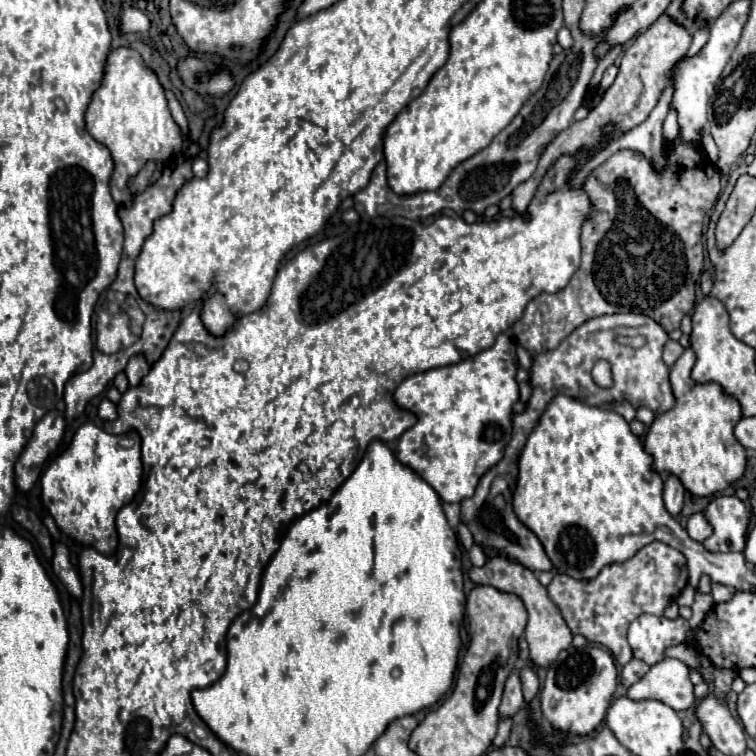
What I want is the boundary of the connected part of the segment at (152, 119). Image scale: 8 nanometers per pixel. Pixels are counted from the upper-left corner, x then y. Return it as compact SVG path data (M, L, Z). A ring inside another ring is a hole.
M124 46L112 50L108 56L102 86L94 92L92 102L86 110L86 128L92 138L96 138L112 152L112 198L118 206L126 204L126 208L134 198L128 190L128 180L136 176L136 172L148 160L154 160L156 164L166 162L170 156L178 154L184 144L182 130L168 110L164 88L158 82L158 76L144 64L142 56L136 50Z

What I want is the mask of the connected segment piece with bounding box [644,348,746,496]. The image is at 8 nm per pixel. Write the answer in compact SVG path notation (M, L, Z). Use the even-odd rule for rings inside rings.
M686 348L684 354L676 360L670 372L670 382L672 390L676 396L676 406L666 410L664 414L658 414L652 426L648 428L648 434L644 438L644 450L654 458L654 470L664 472L664 474L674 474L682 480L684 488L690 490L694 496L712 496L714 492L720 492L734 484L736 480L742 478L744 468L746 468L746 448L736 440L734 436L734 426L742 418L740 412L740 402L726 394L720 384L716 382L706 382L698 384L692 380L690 370L696 362L696 354L692 348Z

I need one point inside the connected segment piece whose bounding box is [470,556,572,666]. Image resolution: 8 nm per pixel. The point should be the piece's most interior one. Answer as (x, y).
(547, 634)

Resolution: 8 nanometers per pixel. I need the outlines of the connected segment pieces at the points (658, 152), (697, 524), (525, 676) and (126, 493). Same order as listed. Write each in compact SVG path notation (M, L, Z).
M672 86L666 88L662 94L660 94L660 100L656 104L656 108L650 112L650 116L638 124L636 128L632 128L630 132L626 132L624 136L616 138L612 144L608 144L602 152L598 152L586 166L584 166L584 172L574 180L574 186L582 186L584 178L588 176L588 172L592 172L594 168L598 168L608 156L612 156L614 152L618 150L624 150L624 148L630 148L630 150L636 150L640 152L646 160L652 162L654 170L662 172L666 168L666 150L668 150L668 144L664 142L662 138L662 122L668 114L668 104L670 104L670 98L672 98Z
M702 512L690 516L690 520L686 524L686 530L688 530L688 536L696 542L704 542L712 534L712 526L708 524L708 520L704 518Z
M522 668L520 670L520 682L522 682L522 694L526 698L526 704L530 704L534 700L534 696L538 694L538 688L540 688L538 674L532 668Z
M92 422L76 430L68 448L48 464L40 480L42 502L58 528L100 554L112 554L116 550L116 512L134 498L138 484L142 484L140 434L126 432L116 436Z

